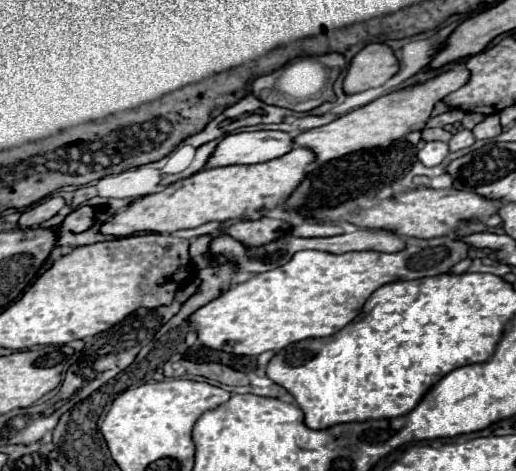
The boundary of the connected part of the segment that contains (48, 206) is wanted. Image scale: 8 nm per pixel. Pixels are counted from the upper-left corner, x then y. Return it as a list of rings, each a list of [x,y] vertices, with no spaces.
[[[60,196],[44,198],[42,202],[26,208],[26,210],[22,212],[18,224],[20,224],[22,228],[26,228],[26,226],[40,226],[42,222],[50,220],[52,216],[56,216],[62,206],[64,206],[64,198],[60,198]]]

